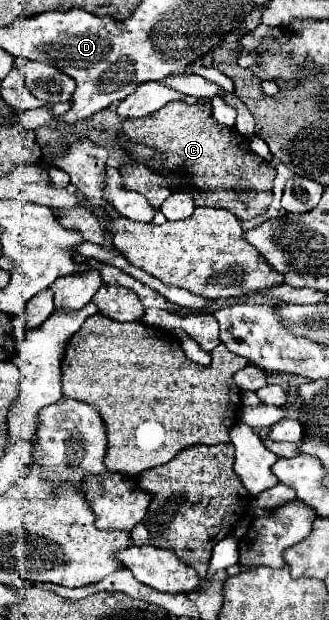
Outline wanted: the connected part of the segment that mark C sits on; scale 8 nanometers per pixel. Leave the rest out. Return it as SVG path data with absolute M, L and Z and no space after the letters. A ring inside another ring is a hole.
M170 101L146 117L124 119L118 143L136 163L150 167L154 173L164 177L172 193L190 193L196 207L228 209L244 221L262 215L272 201L272 181L276 171L250 149L250 141L246 141L246 137L214 119L210 101ZM128 143L148 145L162 157L144 159L132 153Z

